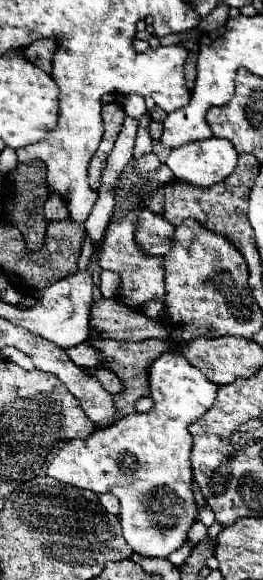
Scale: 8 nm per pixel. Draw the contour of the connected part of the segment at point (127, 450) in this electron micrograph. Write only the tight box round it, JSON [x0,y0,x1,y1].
[47,355,219,557]

